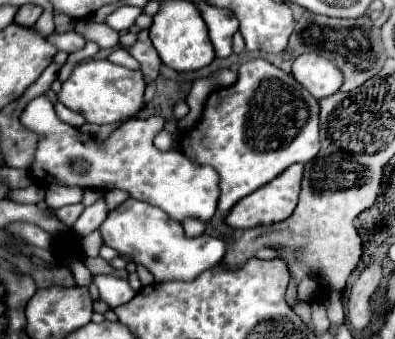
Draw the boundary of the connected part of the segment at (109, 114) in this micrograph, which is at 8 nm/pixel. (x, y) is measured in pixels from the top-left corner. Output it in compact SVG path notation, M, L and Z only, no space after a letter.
M89 60L73 68L71 76L63 82L57 100L69 110L79 112L91 124L117 124L137 116L143 110L145 80L141 72L127 70L109 60Z

